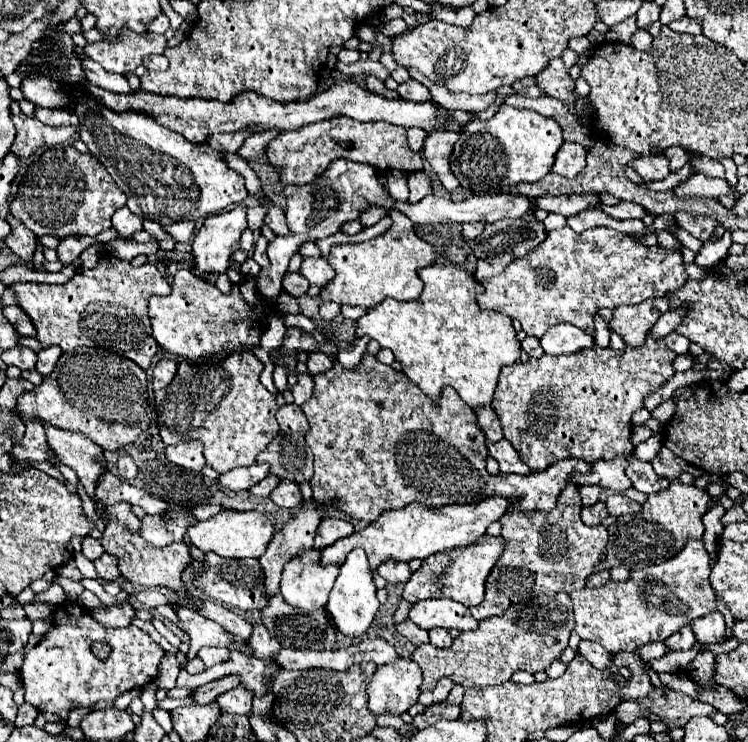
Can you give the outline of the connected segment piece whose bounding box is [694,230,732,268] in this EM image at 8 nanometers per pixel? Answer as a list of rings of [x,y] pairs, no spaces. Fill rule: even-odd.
[[[726,230],[726,234],[724,234],[720,240],[708,242],[708,244],[704,244],[704,246],[700,248],[700,252],[696,254],[694,264],[704,266],[704,268],[714,268],[714,266],[728,254],[728,250],[730,250],[730,246],[732,246],[730,242],[732,242],[732,240],[730,240],[730,230]]]

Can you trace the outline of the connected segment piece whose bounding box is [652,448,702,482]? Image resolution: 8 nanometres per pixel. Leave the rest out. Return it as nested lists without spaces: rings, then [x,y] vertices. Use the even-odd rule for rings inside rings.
[[[662,448],[660,454],[652,460],[652,466],[654,466],[654,472],[670,482],[674,482],[682,472],[690,472],[694,476],[700,476],[702,472],[698,468],[694,468],[692,464],[686,464],[682,458],[674,456],[674,452],[670,452],[668,448]]]

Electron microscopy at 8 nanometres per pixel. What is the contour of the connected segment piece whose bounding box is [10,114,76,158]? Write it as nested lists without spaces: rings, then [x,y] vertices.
[[[24,114],[12,116],[12,120],[16,126],[16,138],[10,152],[18,158],[28,158],[42,147],[56,147],[62,142],[70,142],[76,132],[70,126],[46,126],[36,118],[28,118]]]

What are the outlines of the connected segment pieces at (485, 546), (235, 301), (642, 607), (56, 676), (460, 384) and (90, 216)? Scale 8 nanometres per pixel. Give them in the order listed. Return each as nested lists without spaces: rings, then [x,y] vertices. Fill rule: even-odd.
[[[480,536],[474,544],[466,548],[454,548],[446,556],[428,556],[422,560],[422,566],[412,572],[410,580],[404,586],[404,600],[416,604],[418,600],[428,598],[452,598],[464,606],[478,606],[484,600],[484,582],[490,574],[490,566],[496,564],[502,554],[502,540],[496,536]]]
[[[180,270],[174,276],[172,292],[168,296],[148,298],[152,336],[164,350],[178,354],[184,360],[196,360],[210,354],[226,356],[230,352],[238,352],[238,348],[258,346],[268,324],[268,312],[274,308],[274,304],[262,298],[254,306],[248,306],[238,290],[238,284],[232,286],[232,294],[224,296],[214,284],[206,280],[194,280],[190,270]]]
[[[688,540],[678,556],[674,556],[672,560],[660,566],[646,566],[642,570],[634,570],[628,582],[608,580],[600,588],[584,588],[570,594],[572,604],[574,604],[574,620],[576,620],[574,632],[582,640],[592,640],[592,642],[602,644],[612,654],[618,654],[622,650],[634,652],[636,648],[644,644],[666,640],[668,636],[678,632],[684,624],[716,610],[714,590],[710,586],[708,576],[710,576],[710,558],[702,540]]]
[[[64,602],[64,604],[56,606],[52,626],[46,632],[44,640],[38,646],[34,646],[30,652],[24,654],[20,678],[24,684],[24,692],[26,692],[26,702],[36,706],[40,712],[58,714],[60,718],[66,720],[66,716],[70,714],[72,708],[92,706],[98,700],[114,700],[116,696],[124,694],[126,690],[132,690],[134,686],[144,686],[144,684],[152,682],[158,674],[158,664],[160,664],[162,656],[164,656],[164,650],[148,634],[144,634],[140,628],[136,628],[136,626],[106,628],[100,622],[96,622],[88,614],[88,610],[84,606],[80,606],[78,602]],[[96,640],[106,640],[112,646],[112,654],[106,662],[98,660],[90,650],[92,642],[96,642]]]
[[[434,262],[426,268],[420,268],[418,276],[424,282],[424,290],[416,300],[412,302],[398,302],[394,298],[382,300],[378,306],[370,308],[356,322],[356,336],[358,338],[370,336],[372,340],[378,340],[380,346],[388,346],[396,362],[402,366],[402,372],[432,400],[438,400],[440,390],[444,386],[452,386],[460,394],[460,398],[472,408],[490,404],[494,388],[498,384],[500,370],[508,364],[514,364],[520,358],[520,342],[516,340],[510,316],[494,310],[482,310],[476,302],[476,294],[484,290],[482,284],[476,282],[472,272],[462,270],[452,262],[448,264]]]
[[[64,146],[46,150],[28,166],[10,204],[10,214],[22,220],[36,236],[98,236],[112,226],[112,214],[124,204],[126,194],[120,192],[112,176],[90,152],[80,154],[74,146]]]

